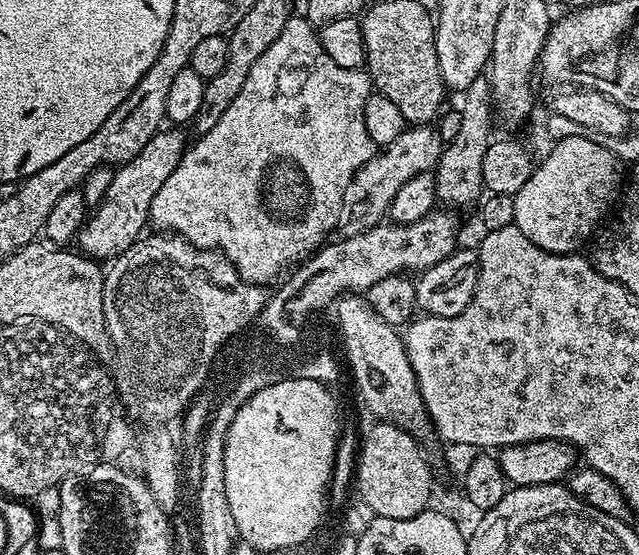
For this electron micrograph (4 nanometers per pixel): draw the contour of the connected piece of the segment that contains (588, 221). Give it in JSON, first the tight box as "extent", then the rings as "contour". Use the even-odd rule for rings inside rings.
{"extent":[514,135,620,255],"contour":[[[587,135],[555,141],[548,156],[537,163],[526,184],[514,195],[514,224],[539,249],[568,255],[579,251],[583,240],[593,237],[615,198],[617,201],[620,164],[601,144]]]}

